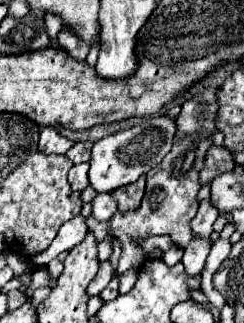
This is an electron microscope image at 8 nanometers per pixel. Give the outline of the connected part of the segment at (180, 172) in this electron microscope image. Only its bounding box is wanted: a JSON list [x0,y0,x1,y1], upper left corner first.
[87,86,219,274]

